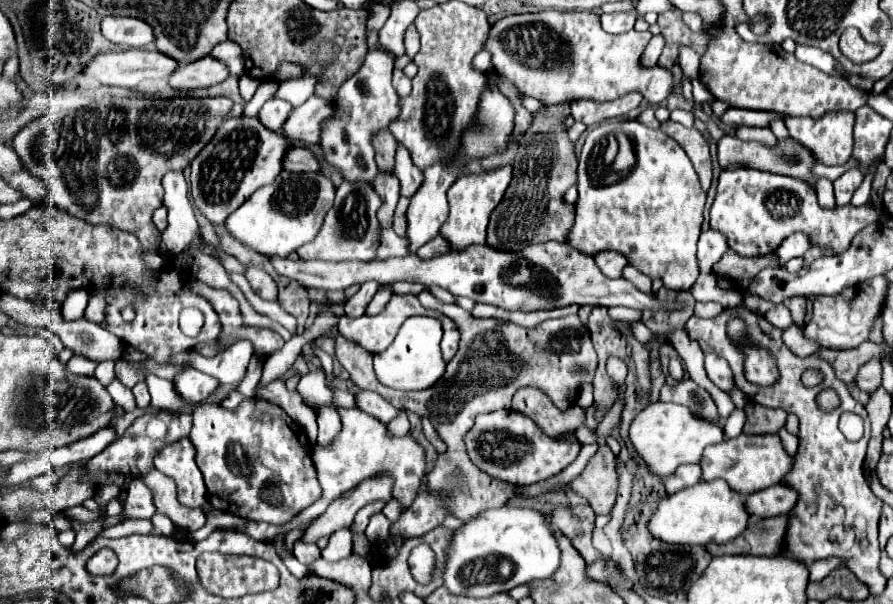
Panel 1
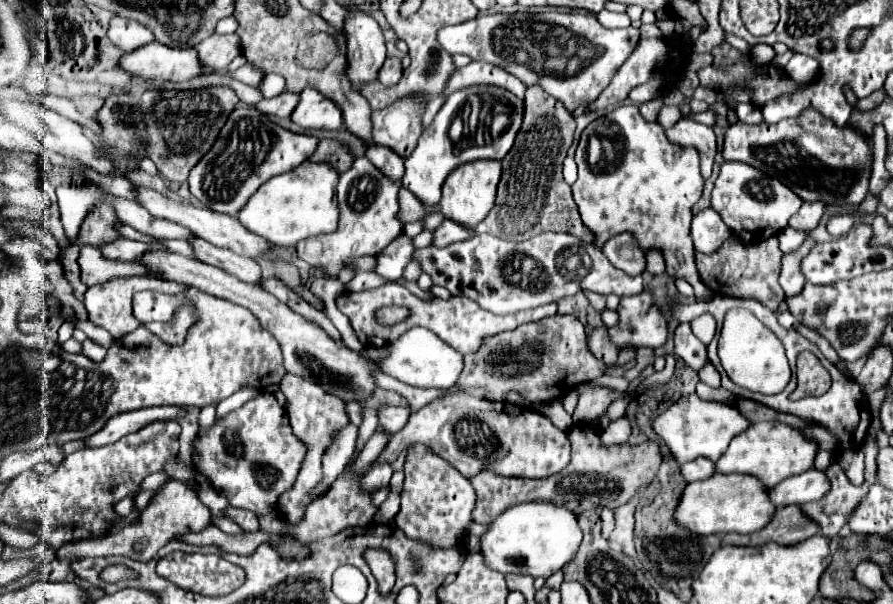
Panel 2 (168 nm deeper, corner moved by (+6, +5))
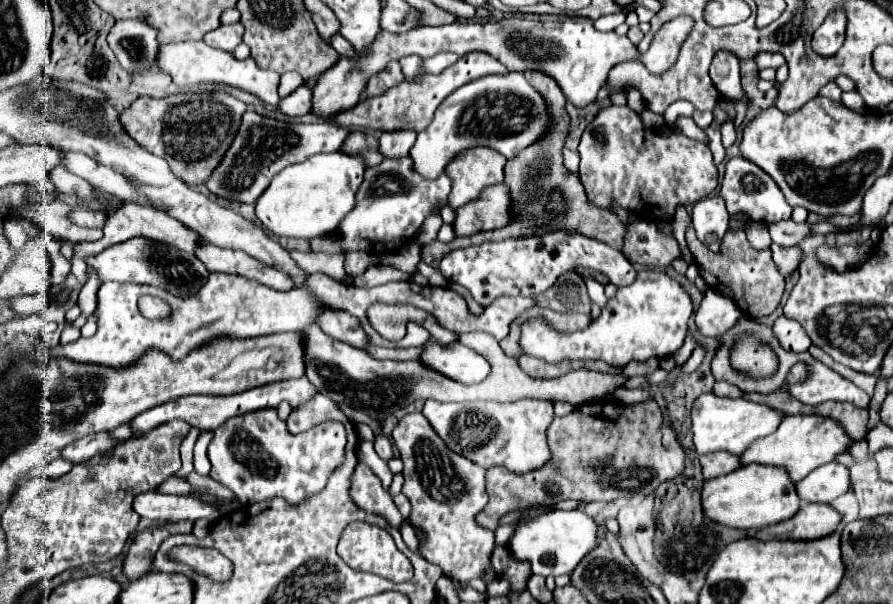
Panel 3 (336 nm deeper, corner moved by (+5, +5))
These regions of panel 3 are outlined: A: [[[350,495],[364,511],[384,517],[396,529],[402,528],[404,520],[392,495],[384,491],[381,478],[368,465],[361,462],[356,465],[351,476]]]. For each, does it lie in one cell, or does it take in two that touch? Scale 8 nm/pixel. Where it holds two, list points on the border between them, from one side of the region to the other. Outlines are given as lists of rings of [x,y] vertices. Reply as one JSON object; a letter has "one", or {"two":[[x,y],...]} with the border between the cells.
{"A":"one"}

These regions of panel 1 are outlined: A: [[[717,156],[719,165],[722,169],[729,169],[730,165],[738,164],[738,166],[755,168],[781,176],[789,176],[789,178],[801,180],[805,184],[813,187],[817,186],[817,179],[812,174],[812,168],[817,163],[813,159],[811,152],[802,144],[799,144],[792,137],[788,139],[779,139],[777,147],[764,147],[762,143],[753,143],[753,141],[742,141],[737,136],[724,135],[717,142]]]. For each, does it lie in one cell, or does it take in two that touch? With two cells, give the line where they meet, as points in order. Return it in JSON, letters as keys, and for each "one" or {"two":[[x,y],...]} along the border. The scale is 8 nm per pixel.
{"A":"one"}

